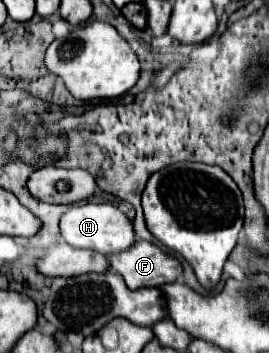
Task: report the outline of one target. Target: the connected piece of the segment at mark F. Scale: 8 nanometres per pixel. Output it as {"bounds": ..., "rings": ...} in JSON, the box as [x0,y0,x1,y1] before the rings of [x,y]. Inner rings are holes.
{"bounds":[109,241,183,289],"rings":[[[137,241],[131,249],[117,253],[113,257],[109,257],[109,267],[113,271],[117,271],[119,275],[123,275],[125,283],[129,289],[141,289],[141,287],[163,287],[167,283],[177,281],[183,275],[183,265],[177,257],[167,255],[163,249],[159,249],[153,243],[147,241]]]}

